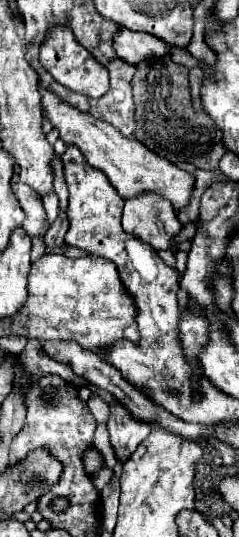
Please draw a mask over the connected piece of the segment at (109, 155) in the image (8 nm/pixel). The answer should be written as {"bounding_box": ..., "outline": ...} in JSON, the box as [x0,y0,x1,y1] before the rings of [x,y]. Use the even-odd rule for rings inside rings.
{"bounding_box":[39,84,193,210],"outline":[[[39,84],[39,92],[41,92],[43,116],[47,116],[53,128],[59,130],[59,138],[69,146],[75,144],[93,168],[105,172],[121,198],[127,200],[137,196],[139,192],[155,190],[163,198],[171,200],[175,210],[187,206],[193,190],[193,176],[189,172],[179,170],[175,164],[171,164],[161,156],[155,156],[155,152],[139,144],[139,140],[125,138],[117,128],[113,128],[105,120],[95,120],[93,116],[79,112],[77,108],[69,106],[65,100],[59,100],[59,96],[53,96],[53,92],[47,92],[47,88],[43,88],[41,84]]]}

